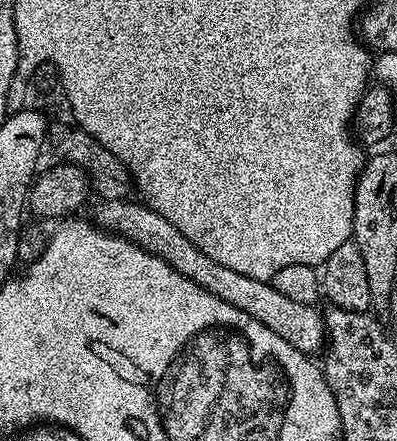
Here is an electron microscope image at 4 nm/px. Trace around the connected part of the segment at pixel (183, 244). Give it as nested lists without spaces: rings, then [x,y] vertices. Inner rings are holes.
[[[141,200],[102,201],[99,206],[92,214],[92,220],[99,229],[105,229],[116,237],[123,237],[125,241],[131,241],[154,257],[159,257],[180,275],[192,279],[192,283],[216,295],[216,299],[224,299],[224,303],[256,319],[256,323],[264,323],[268,331],[276,331],[276,335],[280,335],[284,343],[292,343],[296,351],[307,355],[323,352],[328,341],[326,323],[323,314],[317,313],[314,305],[296,303],[285,295],[280,295],[280,291],[276,291],[276,287],[270,281],[248,279],[248,275],[240,275],[240,271],[232,271],[229,267],[216,263],[216,259],[208,259],[208,255],[204,255],[204,251],[200,251],[200,247],[196,247],[192,239],[186,238],[177,227],[172,227],[172,223],[168,223],[168,219],[164,219],[164,215],[152,211]]]

